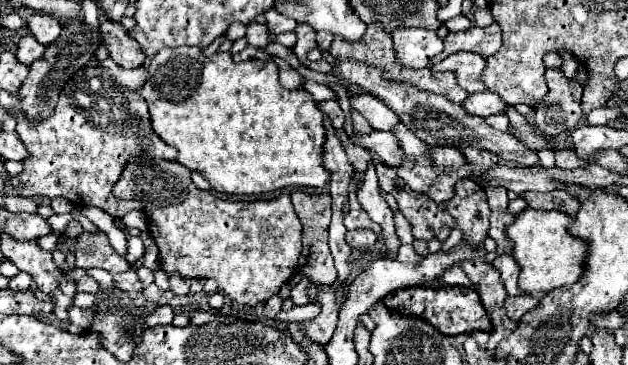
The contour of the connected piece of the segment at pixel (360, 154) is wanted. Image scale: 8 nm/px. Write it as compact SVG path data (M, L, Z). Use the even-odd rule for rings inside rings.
M343 129L337 131L337 137L341 139L341 143L343 143L345 151L347 151L349 161L351 161L351 165L355 167L355 179L359 179L359 177L365 173L365 169L367 169L367 165L369 165L369 161L371 161L371 155L369 155L365 149L353 147L353 145L347 141L347 133L345 133Z

